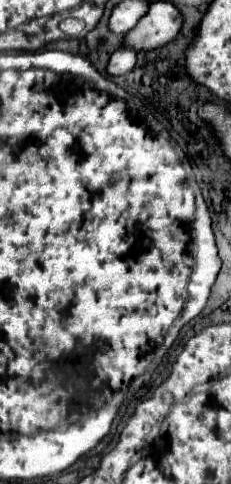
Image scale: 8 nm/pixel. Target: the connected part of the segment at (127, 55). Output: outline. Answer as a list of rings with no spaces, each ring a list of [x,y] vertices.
[[[118,47],[108,63],[108,75],[110,77],[118,77],[118,75],[126,75],[128,71],[132,71],[136,65],[136,49],[128,49],[128,47]]]

